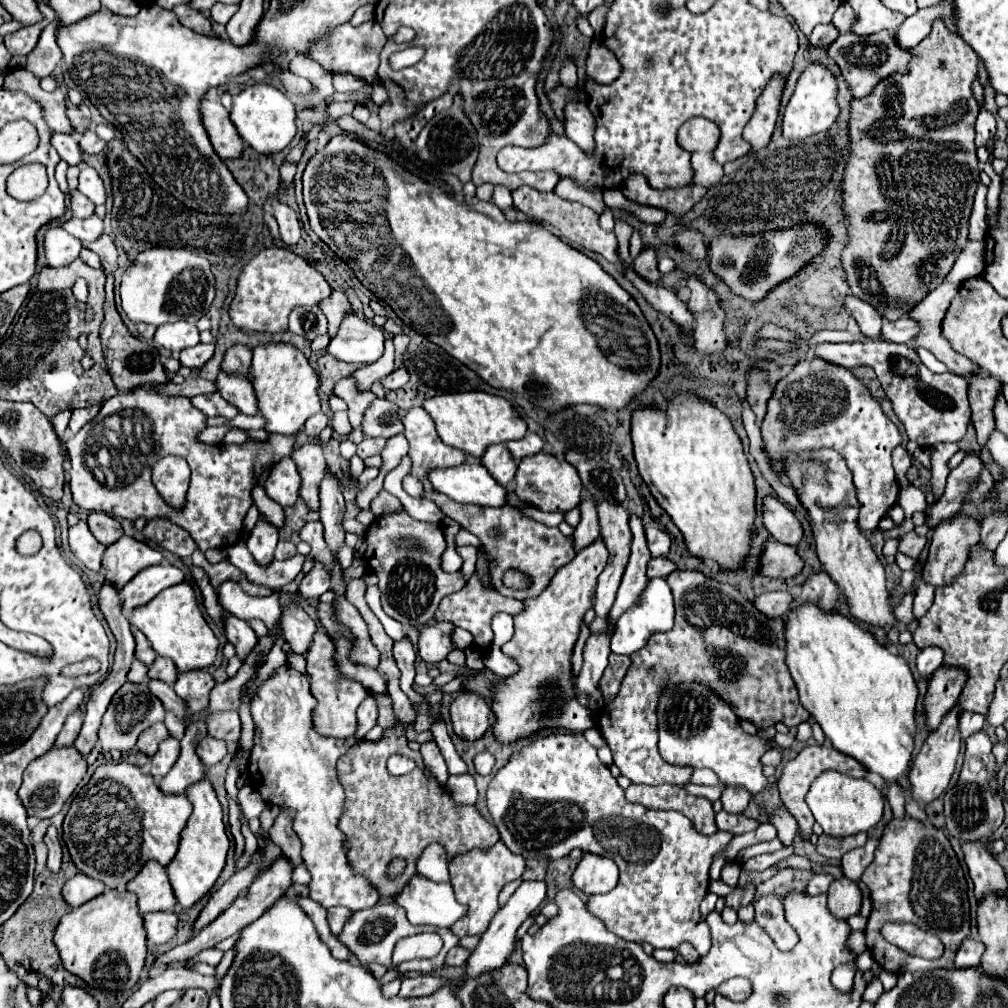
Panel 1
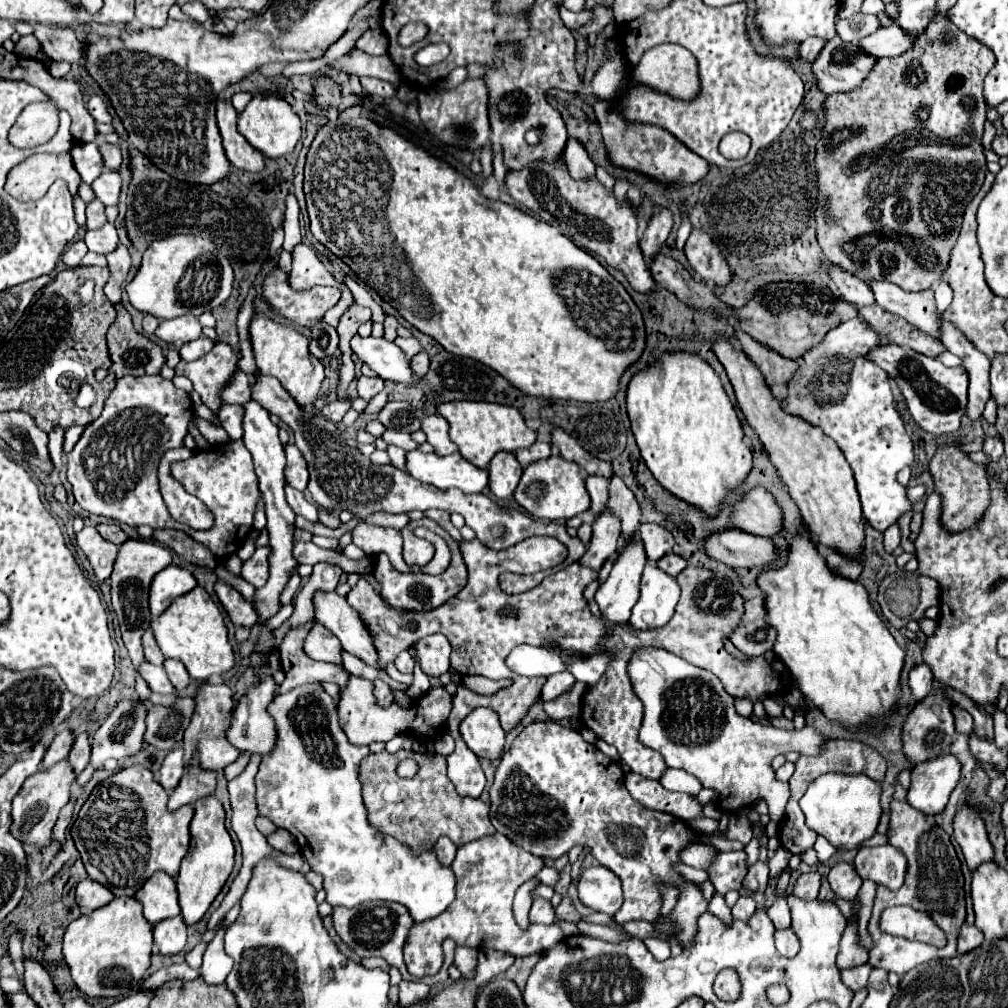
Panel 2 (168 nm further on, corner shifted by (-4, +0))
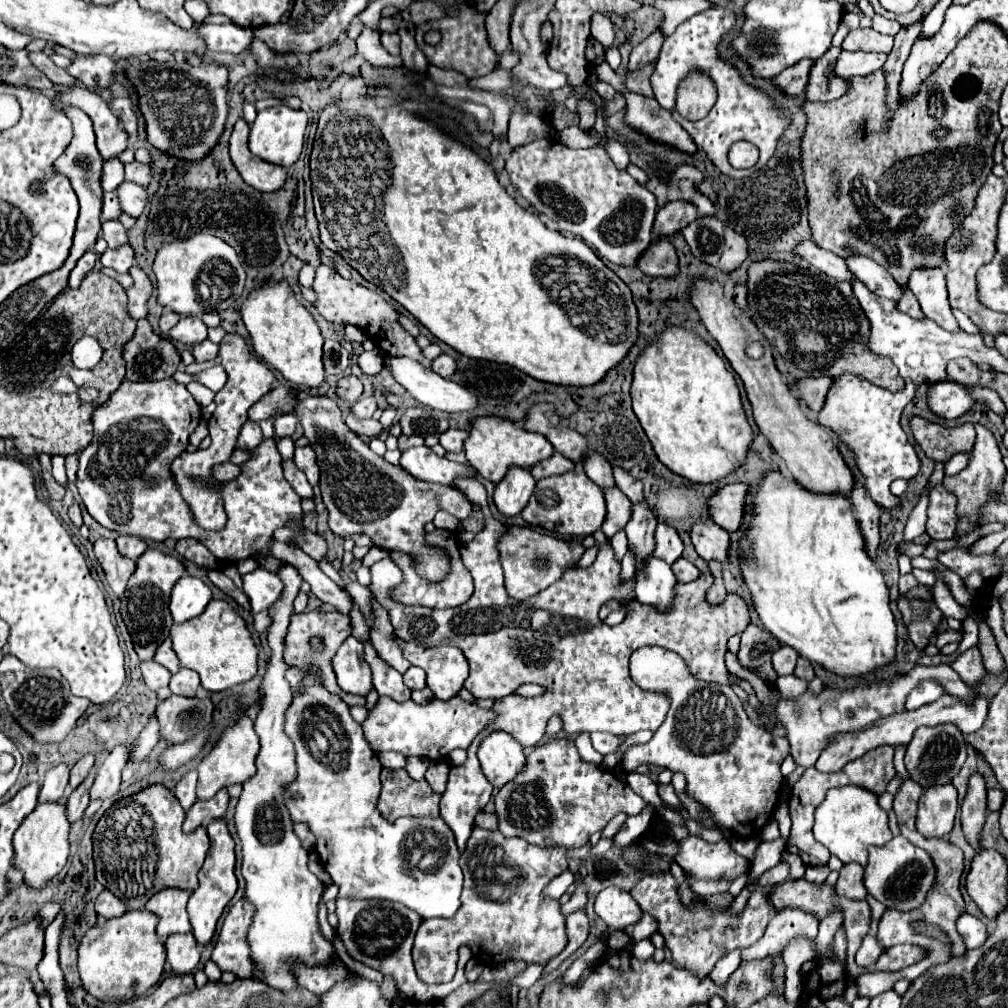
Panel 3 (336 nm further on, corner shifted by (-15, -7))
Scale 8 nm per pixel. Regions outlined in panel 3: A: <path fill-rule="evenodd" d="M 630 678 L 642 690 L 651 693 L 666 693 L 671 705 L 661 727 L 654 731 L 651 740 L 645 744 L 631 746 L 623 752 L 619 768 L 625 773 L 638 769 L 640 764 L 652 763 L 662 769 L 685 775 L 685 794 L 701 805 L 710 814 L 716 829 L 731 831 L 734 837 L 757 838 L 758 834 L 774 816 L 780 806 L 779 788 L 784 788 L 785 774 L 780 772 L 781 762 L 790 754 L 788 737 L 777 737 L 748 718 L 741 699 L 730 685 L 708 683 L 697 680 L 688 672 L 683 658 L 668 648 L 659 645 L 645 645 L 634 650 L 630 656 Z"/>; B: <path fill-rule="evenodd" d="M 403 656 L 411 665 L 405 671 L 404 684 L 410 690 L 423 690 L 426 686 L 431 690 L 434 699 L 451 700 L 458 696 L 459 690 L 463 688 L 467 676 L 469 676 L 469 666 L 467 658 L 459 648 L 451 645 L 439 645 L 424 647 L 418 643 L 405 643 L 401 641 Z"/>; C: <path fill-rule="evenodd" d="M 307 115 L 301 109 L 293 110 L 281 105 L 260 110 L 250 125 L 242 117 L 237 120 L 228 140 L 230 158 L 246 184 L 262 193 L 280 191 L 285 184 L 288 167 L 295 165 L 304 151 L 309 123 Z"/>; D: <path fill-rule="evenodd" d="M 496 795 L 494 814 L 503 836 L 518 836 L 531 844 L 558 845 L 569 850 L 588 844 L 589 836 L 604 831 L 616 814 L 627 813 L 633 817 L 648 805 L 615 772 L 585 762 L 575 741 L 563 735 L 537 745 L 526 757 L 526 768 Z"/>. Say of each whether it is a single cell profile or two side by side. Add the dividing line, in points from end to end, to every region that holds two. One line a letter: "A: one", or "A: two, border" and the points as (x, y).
A: one
B: two, border (412, 665), (417, 665), (425, 673), (426, 685)
C: two, border (250, 125), (247, 138), (248, 149), (254, 155), (269, 163), (287, 167)
D: one

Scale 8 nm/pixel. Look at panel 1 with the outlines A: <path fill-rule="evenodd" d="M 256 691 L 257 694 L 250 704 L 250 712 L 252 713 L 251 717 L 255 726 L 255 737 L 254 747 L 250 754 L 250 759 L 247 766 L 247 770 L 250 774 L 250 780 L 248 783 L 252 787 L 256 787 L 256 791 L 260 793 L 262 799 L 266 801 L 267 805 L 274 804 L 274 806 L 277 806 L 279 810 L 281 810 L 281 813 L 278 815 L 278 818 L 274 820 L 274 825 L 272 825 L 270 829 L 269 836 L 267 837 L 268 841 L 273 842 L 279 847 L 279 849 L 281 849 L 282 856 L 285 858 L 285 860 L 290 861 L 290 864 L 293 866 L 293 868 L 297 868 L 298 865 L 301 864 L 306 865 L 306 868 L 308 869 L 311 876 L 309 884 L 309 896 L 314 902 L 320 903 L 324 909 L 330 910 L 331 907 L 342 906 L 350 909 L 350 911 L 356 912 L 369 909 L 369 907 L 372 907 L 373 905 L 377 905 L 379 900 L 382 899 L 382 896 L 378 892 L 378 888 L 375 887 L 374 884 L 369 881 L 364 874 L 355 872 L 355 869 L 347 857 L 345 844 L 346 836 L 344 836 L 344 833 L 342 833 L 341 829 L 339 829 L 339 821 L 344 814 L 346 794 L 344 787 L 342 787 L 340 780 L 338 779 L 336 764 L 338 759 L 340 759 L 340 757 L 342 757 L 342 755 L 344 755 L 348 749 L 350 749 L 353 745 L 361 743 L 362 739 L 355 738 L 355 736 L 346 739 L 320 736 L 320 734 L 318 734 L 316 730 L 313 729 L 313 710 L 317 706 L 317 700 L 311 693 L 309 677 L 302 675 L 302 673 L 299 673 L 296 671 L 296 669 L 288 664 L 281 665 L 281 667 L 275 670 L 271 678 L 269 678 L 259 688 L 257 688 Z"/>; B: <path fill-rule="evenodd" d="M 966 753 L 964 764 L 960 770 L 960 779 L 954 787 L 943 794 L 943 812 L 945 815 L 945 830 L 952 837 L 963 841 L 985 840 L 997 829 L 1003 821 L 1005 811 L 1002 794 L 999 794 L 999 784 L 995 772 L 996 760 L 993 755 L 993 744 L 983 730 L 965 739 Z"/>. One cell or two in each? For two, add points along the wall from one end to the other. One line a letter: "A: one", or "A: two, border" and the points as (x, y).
A: two, border (281, 810), (287, 809), (292, 814), (292, 827), (299, 838), (303, 863)
B: one

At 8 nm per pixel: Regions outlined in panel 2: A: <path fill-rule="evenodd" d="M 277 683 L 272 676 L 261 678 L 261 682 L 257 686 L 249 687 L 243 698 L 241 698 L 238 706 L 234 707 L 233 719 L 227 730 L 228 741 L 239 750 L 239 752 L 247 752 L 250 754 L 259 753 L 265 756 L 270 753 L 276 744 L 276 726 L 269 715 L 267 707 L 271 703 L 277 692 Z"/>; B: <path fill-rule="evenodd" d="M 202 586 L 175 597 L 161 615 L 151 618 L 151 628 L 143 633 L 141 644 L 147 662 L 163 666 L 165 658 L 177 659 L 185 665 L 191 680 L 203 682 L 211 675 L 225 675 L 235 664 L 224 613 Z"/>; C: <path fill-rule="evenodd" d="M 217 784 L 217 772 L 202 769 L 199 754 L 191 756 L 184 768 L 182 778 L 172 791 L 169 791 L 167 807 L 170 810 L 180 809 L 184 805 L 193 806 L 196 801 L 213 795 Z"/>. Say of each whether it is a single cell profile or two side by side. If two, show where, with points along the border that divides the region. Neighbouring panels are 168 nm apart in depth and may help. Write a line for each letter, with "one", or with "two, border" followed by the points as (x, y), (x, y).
A: one
B: two, border (151, 627), (157, 647), (165, 657)
C: one

